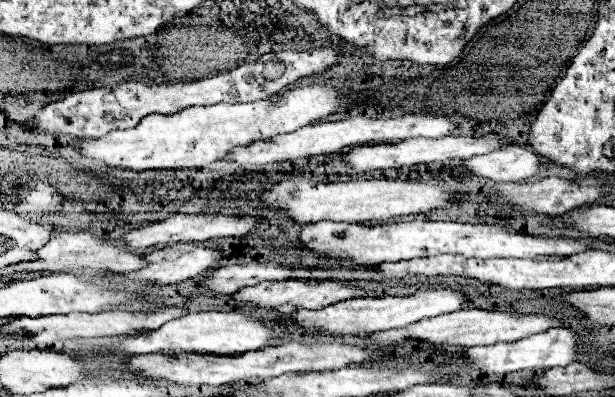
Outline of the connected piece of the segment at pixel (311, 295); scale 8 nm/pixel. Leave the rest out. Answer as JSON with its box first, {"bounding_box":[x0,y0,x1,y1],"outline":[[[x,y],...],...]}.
{"bounding_box":[233,280,373,316],"outline":[[[287,280],[287,282],[261,282],[253,288],[241,288],[239,292],[233,294],[233,298],[237,302],[255,304],[255,306],[263,306],[263,308],[275,308],[285,316],[293,314],[297,308],[319,310],[333,302],[339,302],[345,298],[355,298],[355,296],[373,296],[373,292],[367,292],[365,288],[355,286],[353,282],[341,282],[341,280]]]}

